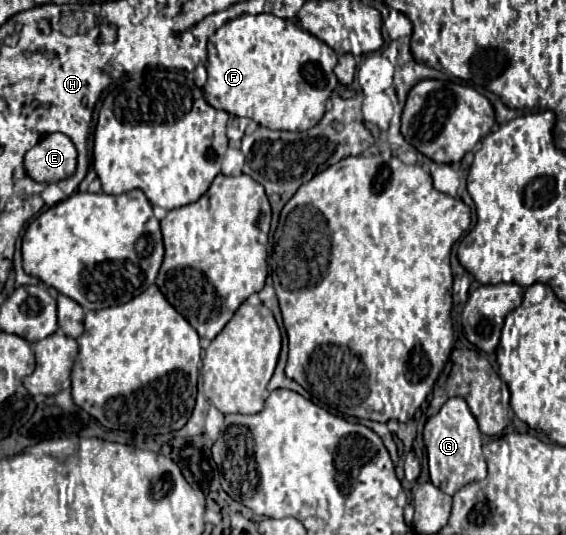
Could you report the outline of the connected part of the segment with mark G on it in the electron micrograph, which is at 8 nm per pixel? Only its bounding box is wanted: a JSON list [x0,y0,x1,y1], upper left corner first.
[424,397,486,495]

